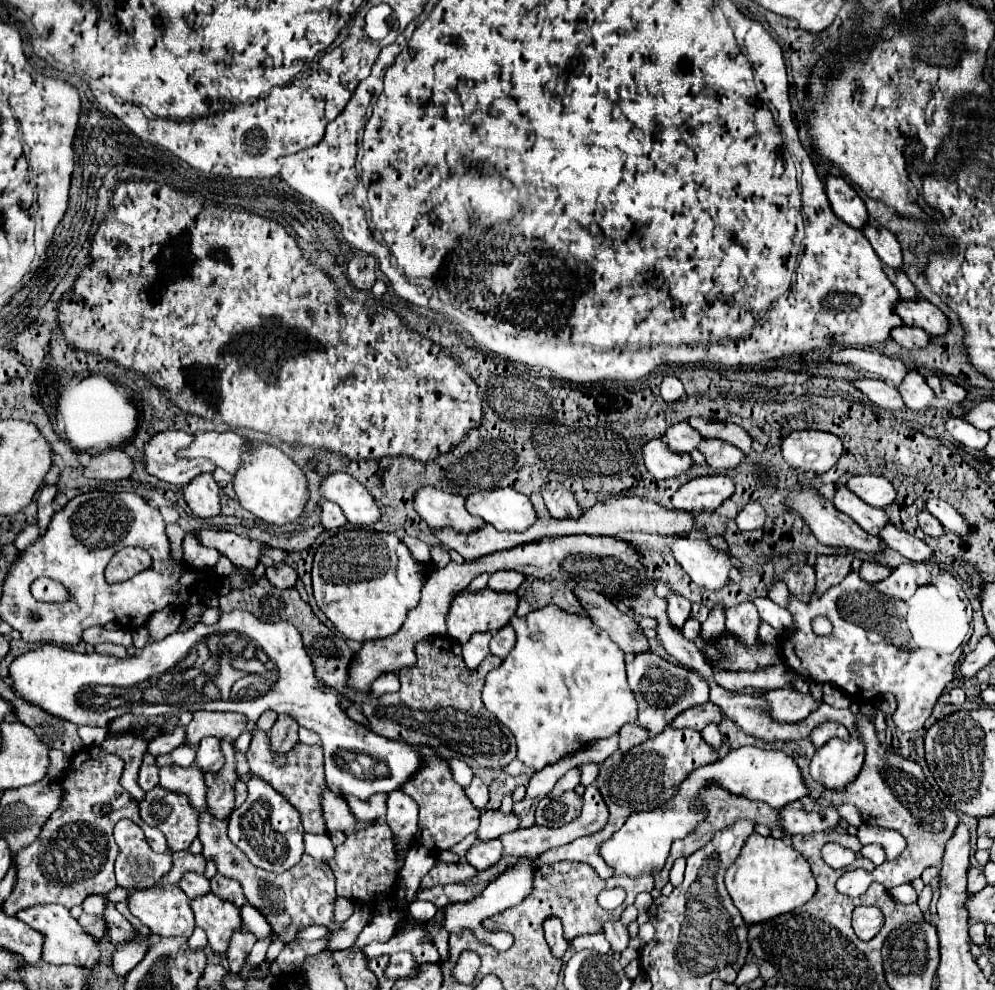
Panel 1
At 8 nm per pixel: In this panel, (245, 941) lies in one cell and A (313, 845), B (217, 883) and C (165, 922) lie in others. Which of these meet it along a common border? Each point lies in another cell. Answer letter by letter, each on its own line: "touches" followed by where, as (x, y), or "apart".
A: apart
B: apart
C: apart

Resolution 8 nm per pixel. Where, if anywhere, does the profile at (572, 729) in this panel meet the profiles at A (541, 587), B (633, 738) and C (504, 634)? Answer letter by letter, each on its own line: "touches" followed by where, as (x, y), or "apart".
A: touches (546, 606)
B: touches (626, 723)
C: touches (514, 642)

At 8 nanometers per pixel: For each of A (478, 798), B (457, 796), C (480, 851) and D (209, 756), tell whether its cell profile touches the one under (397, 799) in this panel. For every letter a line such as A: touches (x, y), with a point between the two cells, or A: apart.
A: apart
B: touches (417, 811)
C: apart
D: apart

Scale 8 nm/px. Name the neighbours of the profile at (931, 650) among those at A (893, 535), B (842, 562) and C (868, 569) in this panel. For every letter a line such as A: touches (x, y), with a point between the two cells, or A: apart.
A: touches (919, 561)
B: touches (832, 586)
C: touches (877, 581)

